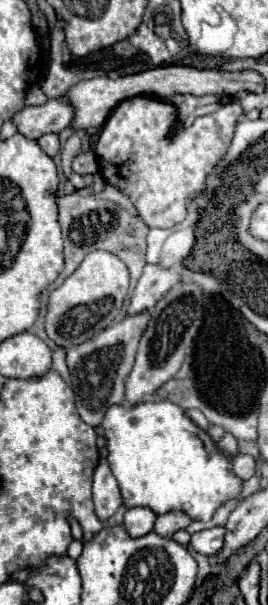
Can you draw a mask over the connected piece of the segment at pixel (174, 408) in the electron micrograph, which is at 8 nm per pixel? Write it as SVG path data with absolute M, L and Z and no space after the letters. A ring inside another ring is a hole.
M169 400L155 402L139 402L139 404L113 404L107 408L107 414L101 422L101 428L107 438L109 464L113 476L119 480L119 490L123 498L123 506L135 508L145 506L155 514L165 514L171 510L185 512L191 520L207 522L219 504L229 498L235 498L241 490L241 480L231 472L231 458L219 452L205 430L191 422L183 414L183 408Z

